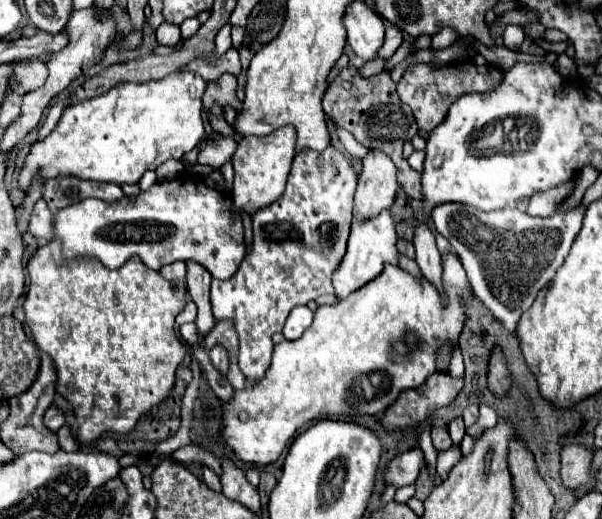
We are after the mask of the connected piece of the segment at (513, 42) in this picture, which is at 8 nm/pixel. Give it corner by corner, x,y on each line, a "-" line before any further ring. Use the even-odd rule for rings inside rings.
507,25
505,33
503,33
503,43
507,49
519,51
519,45
523,43
523,39
525,39
525,33
519,25

